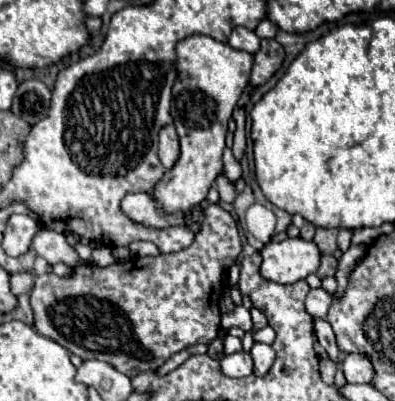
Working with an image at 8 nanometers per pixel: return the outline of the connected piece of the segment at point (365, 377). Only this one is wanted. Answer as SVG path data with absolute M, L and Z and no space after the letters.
M347 354L343 358L343 372L347 382L351 384L371 384L375 370L371 368L371 360L367 360L367 356L363 354Z

